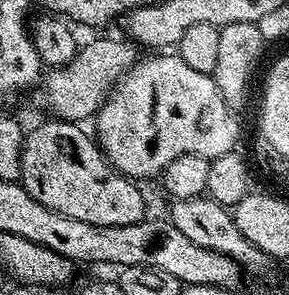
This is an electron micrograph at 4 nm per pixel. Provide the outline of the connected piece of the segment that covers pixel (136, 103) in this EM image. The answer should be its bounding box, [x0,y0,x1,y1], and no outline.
[94,54,240,182]

